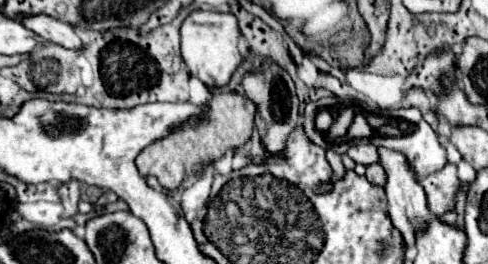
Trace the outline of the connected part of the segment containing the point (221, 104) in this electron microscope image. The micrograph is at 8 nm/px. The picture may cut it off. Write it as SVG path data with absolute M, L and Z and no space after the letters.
M217 93L211 95L211 99L205 103L207 111L203 119L191 117L185 123L173 127L167 137L157 139L155 143L147 145L139 155L137 155L137 167L141 175L155 175L159 183L165 189L177 189L183 181L185 171L189 171L195 163L209 163L225 155L229 149L241 147L245 141L249 141L251 131L253 131L253 117L255 117L255 103L237 93Z

